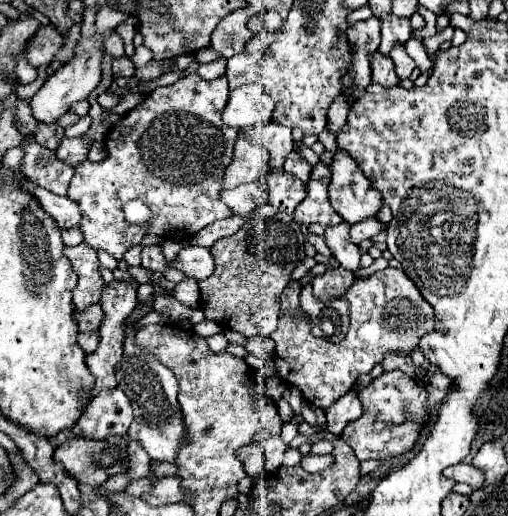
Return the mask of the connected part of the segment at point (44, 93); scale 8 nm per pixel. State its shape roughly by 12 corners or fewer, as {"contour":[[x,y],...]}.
{"contour":[[80,36],[32,98],[32,116],[56,122],[100,84],[106,38]]}

